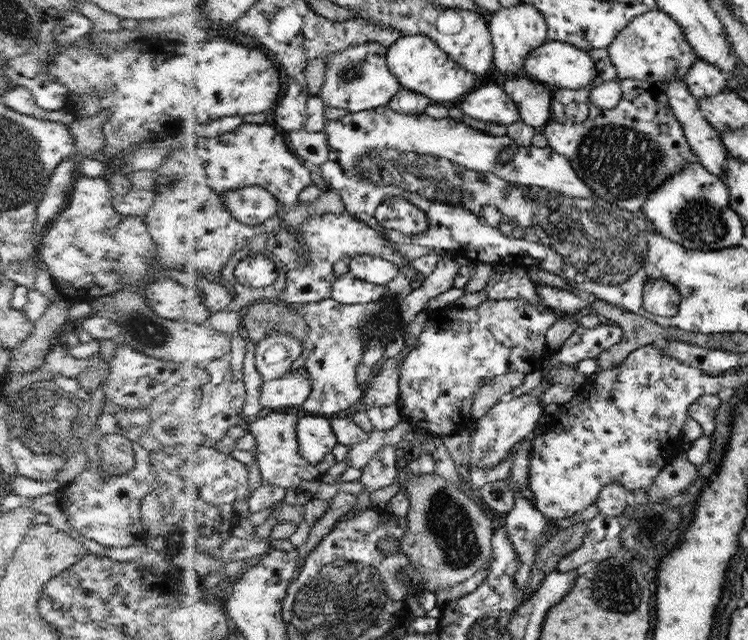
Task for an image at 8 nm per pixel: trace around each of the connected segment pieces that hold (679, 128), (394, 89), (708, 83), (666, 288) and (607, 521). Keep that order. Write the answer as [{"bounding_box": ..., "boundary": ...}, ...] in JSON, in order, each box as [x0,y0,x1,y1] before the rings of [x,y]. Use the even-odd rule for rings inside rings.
[{"bounding_box":[543,49,697,212],"boundary":[[[607,49],[587,52],[597,64],[597,78],[582,88],[555,89],[552,116],[543,136],[547,139],[547,147],[564,156],[597,197],[629,212],[640,212],[646,198],[668,176],[681,172],[685,164],[697,163],[697,154],[689,145],[685,128],[661,86],[651,80],[621,80]],[[612,80],[618,80],[622,91],[618,106],[610,110],[595,107],[590,102],[590,91],[597,84]],[[572,104],[588,106],[588,116],[567,116],[566,108]]]},{"bounding_box":[318,41,404,113],"boundary":[[[376,41],[360,43],[346,51],[328,55],[328,82],[318,95],[324,98],[328,106],[344,108],[350,113],[389,105],[404,86],[398,76],[390,70],[388,56],[389,47]]]},{"bounding_box":[683,59,730,100],"boundary":[[[696,59],[690,65],[688,73],[684,75],[683,81],[686,83],[688,91],[698,100],[725,90],[726,82],[730,78],[730,73],[718,69],[708,61]]]},{"bounding_box":[644,280,680,317],"boundary":[[[650,280],[644,290],[644,306],[660,317],[677,314],[680,305],[680,291],[666,280]]]},{"bounding_box":[556,514,622,572],"boundary":[[[600,514],[588,520],[588,525],[582,545],[558,561],[556,570],[559,572],[577,569],[586,562],[614,557],[621,552],[622,525],[619,517]]]}]

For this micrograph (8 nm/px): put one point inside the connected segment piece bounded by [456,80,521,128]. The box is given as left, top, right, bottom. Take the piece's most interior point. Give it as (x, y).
(490, 103)

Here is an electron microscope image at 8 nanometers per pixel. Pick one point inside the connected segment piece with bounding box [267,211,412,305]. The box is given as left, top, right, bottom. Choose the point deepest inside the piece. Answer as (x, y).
(331, 237)

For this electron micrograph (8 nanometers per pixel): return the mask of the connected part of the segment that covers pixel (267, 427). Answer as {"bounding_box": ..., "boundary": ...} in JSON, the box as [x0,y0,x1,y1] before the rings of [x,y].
{"bounding_box":[251,411,339,491],"boundary":[[[296,411],[273,412],[264,418],[252,420],[251,433],[258,440],[257,458],[263,483],[270,486],[282,486],[287,491],[299,490],[306,480],[308,482],[320,480],[332,466],[339,463],[334,452],[328,454],[320,464],[312,464],[310,460],[306,460],[301,452],[299,440],[300,420]]]}

